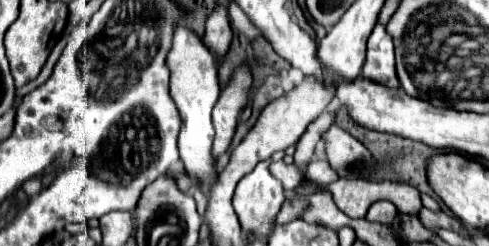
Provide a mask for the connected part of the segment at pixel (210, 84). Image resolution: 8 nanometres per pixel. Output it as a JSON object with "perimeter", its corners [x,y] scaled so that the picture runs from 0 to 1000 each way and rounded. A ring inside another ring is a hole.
{"perimeter":[[[364,106],[364,130],[356,138],[356,179],[339,244],[352,309],[348,309],[348,390],[364,431],[372,520],[364,545],[364,602],[368,642],[376,659],[376,683],[384,715],[413,764],[429,764],[450,699],[446,642],[434,626],[438,585],[438,504],[434,504],[434,439],[446,415],[450,390],[450,341],[446,341],[446,276],[438,220],[417,187],[417,171],[380,106]]]}

